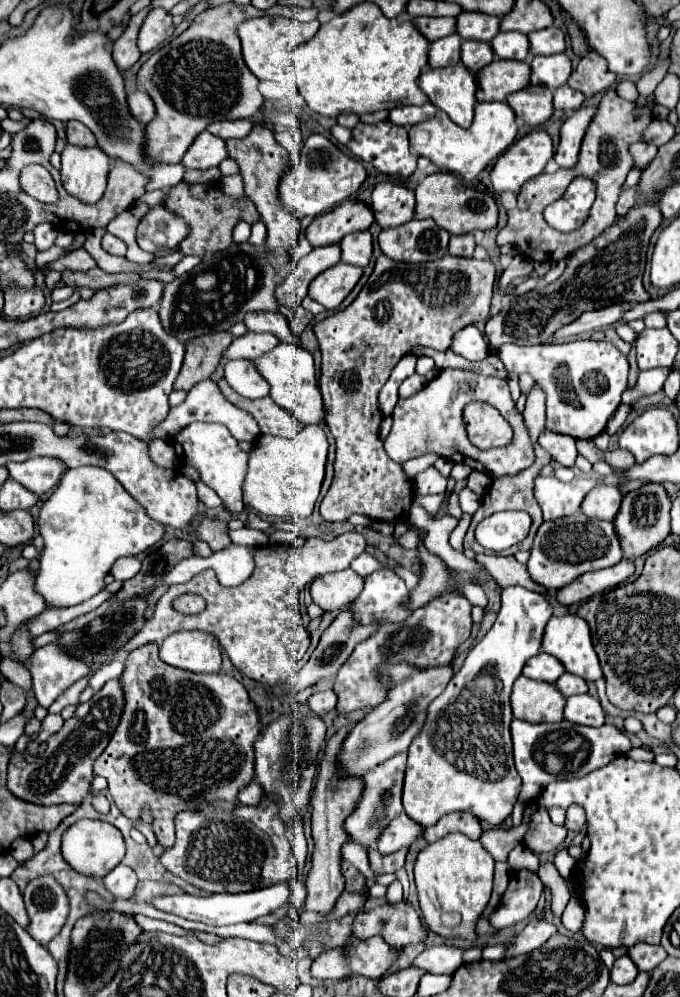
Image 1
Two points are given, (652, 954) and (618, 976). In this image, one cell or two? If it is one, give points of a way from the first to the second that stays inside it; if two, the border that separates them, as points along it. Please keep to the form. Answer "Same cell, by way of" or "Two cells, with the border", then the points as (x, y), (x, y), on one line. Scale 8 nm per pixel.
Two cells, with the border (627, 955), (633, 960), (633, 963), (635, 963), (635, 965), (640, 969), (640, 972)

